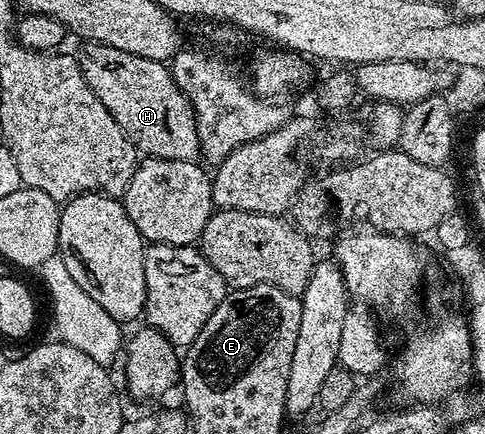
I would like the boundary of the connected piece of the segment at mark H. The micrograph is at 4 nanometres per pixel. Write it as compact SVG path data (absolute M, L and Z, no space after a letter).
M85 42L83 46L78 51L78 58L86 77L86 85L94 89L94 97L106 105L110 117L118 121L141 156L189 161L201 158L200 138L192 103L184 96L184 90L176 84L171 70L161 60L122 53L122 49L101 43Z

